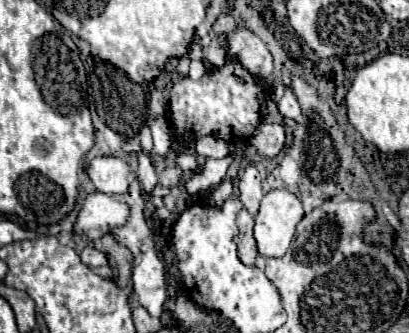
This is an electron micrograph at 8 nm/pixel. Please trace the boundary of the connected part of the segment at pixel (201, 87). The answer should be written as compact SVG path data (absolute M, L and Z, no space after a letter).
M227 60L221 68L207 72L201 80L183 78L171 86L171 122L173 134L179 140L199 140L203 136L217 136L223 140L243 142L251 138L261 122L259 96L265 92L261 78L249 74L239 62Z

